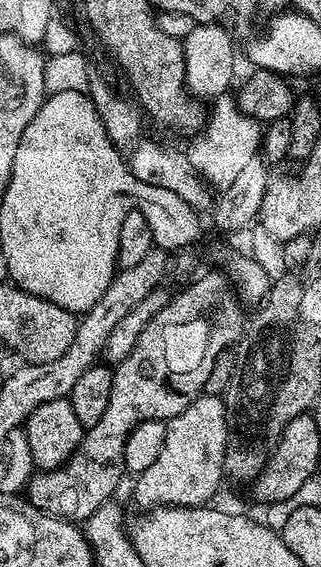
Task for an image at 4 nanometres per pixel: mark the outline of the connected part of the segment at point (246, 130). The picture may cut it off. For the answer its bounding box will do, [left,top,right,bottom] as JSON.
[185,95,263,190]

